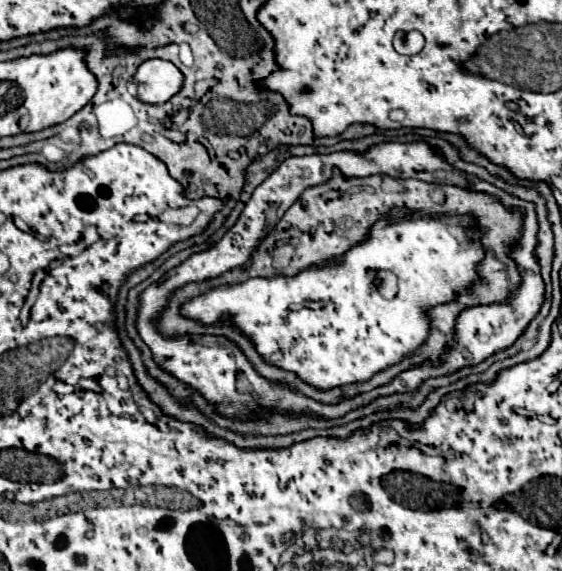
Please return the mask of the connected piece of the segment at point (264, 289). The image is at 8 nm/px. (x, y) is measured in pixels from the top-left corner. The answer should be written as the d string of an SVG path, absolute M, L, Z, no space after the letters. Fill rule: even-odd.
M393 208L389 220L379 220L369 230L369 240L365 240L365 244L357 244L343 258L331 260L325 268L309 268L293 278L275 276L273 280L247 280L245 284L215 288L189 300L181 312L203 324L213 324L219 322L221 316L231 316L269 364L293 370L317 388L331 388L369 380L375 372L411 356L427 338L429 318L423 312L429 304L437 304L437 300L453 300L457 290L469 286L477 278L475 264L481 258L483 250L479 242L473 244L473 240L467 238L467 242L461 244L457 236L437 224L437 218L407 218L405 208ZM375 272L381 276L391 272L395 276L391 296L381 294L379 286L387 284L381 284L381 280L375 278Z

